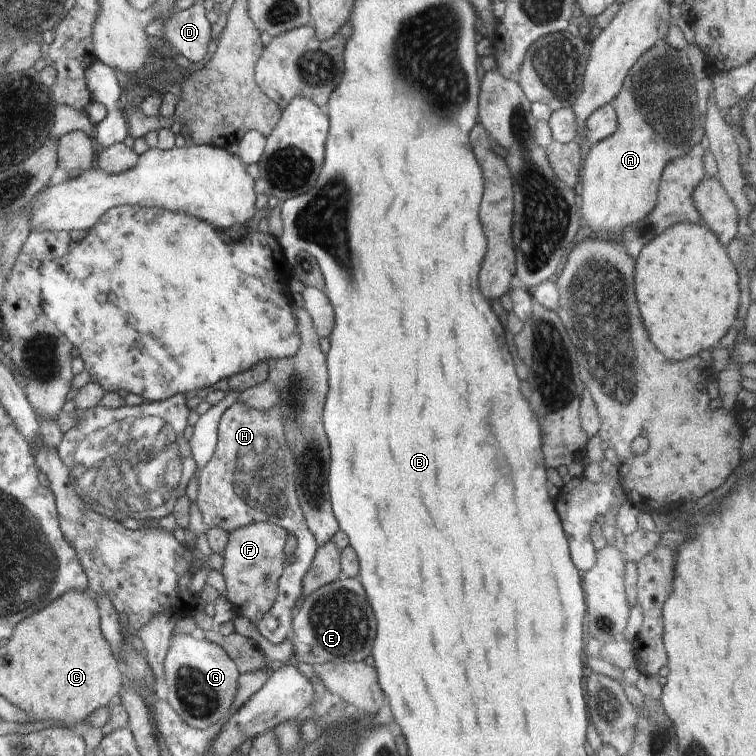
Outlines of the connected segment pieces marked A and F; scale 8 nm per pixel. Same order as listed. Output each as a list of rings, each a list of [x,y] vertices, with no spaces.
[[[664,40],[656,43],[650,50],[646,50],[646,52],[635,62],[634,66],[630,69],[630,72],[626,75],[624,82],[621,84],[620,92],[618,92],[612,103],[617,114],[617,129],[614,131],[614,134],[611,134],[608,138],[590,146],[590,150],[585,156],[585,161],[581,168],[581,175],[579,176],[580,180],[578,186],[580,186],[580,198],[582,198],[580,216],[588,222],[588,226],[590,226],[592,230],[620,231],[626,229],[626,226],[632,227],[636,222],[646,218],[656,206],[658,185],[660,184],[660,177],[662,176],[666,164],[676,160],[676,158],[686,156],[694,145],[705,142],[705,132],[703,127],[705,124],[705,114],[700,113],[697,108],[695,80],[692,78],[688,55],[684,49],[680,50],[674,48],[664,42]]]
[[[268,521],[254,522],[250,526],[243,526],[228,533],[228,544],[223,552],[224,563],[220,571],[226,582],[226,594],[235,616],[246,616],[250,622],[256,623],[272,608],[278,594],[279,578],[287,564],[284,550],[286,538],[288,533],[284,528]]]

